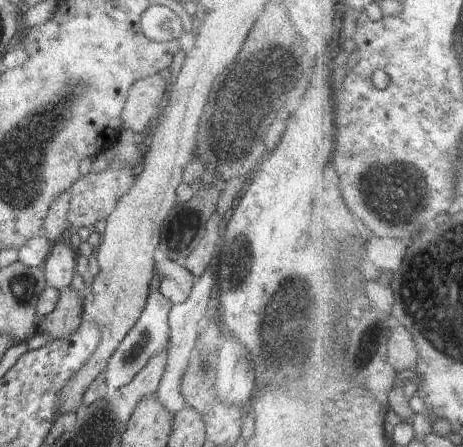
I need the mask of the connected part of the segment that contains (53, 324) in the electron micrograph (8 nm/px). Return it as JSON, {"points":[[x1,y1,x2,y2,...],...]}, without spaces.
{"points":[[65,288,61,290,57,306,51,314,39,321,38,331,49,336,49,341,65,338,79,328,83,319,82,297,75,290]]}

